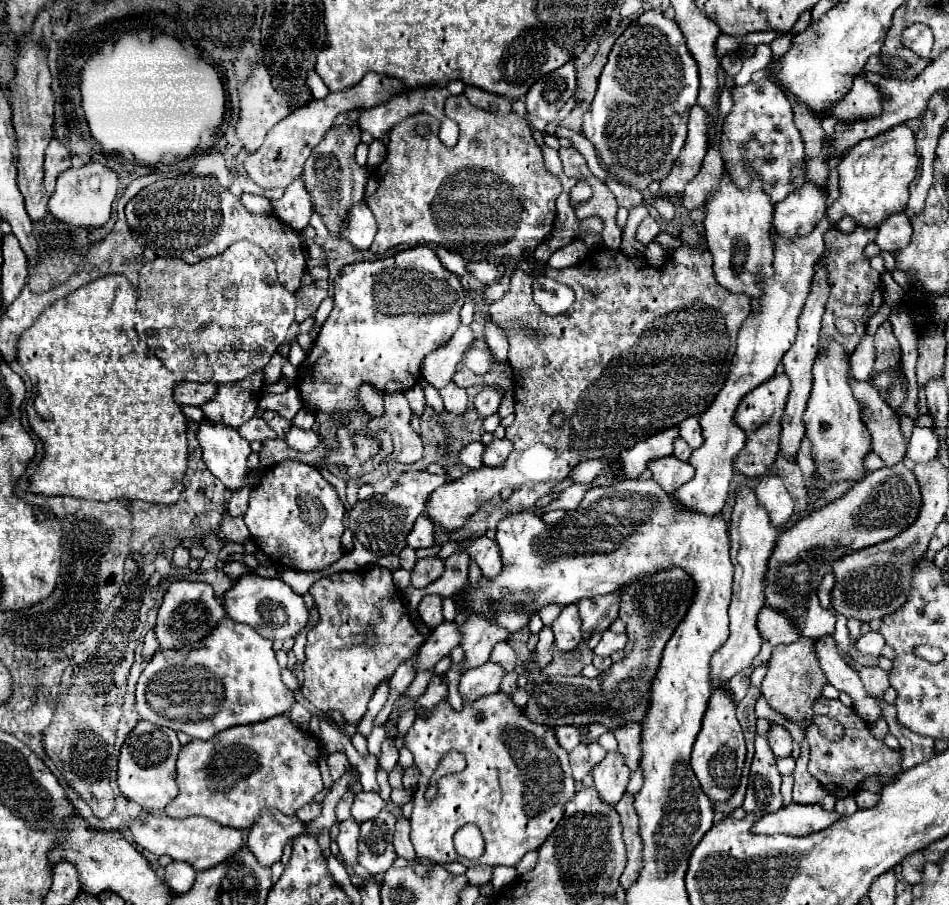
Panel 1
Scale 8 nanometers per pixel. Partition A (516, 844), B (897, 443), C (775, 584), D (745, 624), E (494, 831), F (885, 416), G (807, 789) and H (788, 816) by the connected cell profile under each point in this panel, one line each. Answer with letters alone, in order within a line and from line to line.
A E
B F
C
D
G
H

